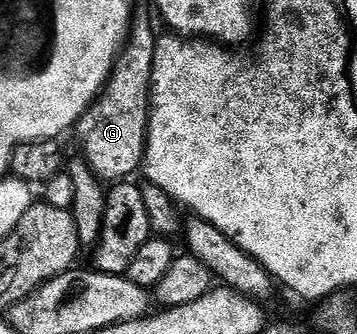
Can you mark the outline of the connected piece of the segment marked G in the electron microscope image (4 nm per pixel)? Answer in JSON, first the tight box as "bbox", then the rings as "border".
{"bbox":[81,16,158,184],"border":[[[136,16],[131,27],[131,34],[127,39],[127,46],[122,50],[119,66],[114,70],[107,90],[98,98],[97,102],[81,116],[81,143],[85,146],[85,159],[89,167],[94,171],[98,180],[120,184],[142,170],[145,162],[145,144],[149,142],[149,108],[153,94],[153,50],[157,47],[158,36],[153,35],[153,23],[147,16]]]}

